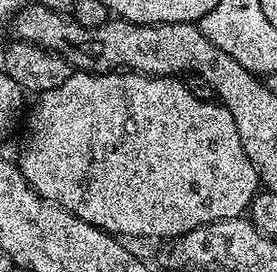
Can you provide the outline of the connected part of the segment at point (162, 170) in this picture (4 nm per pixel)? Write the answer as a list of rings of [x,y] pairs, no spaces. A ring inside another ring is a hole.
[[[82,71],[72,72],[69,79],[65,79],[65,83],[61,83],[61,87],[53,87],[53,91],[45,91],[38,94],[34,98],[35,106],[31,109],[31,118],[27,121],[27,146],[23,149],[23,154],[17,157],[19,170],[23,172],[23,178],[31,185],[31,190],[39,197],[44,197],[47,201],[52,201],[55,205],[60,205],[65,211],[69,211],[73,215],[77,215],[77,219],[85,219],[85,223],[89,223],[98,229],[104,229],[106,233],[118,235],[120,238],[127,237],[167,237],[166,239],[174,239],[190,229],[199,229],[202,225],[211,225],[215,221],[224,221],[225,219],[233,219],[234,217],[242,217],[251,208],[252,201],[255,200],[261,189],[259,180],[259,172],[255,169],[255,165],[249,159],[249,155],[245,155],[245,147],[241,147],[241,139],[237,135],[237,123],[233,123],[233,115],[227,109],[227,106],[215,101],[202,101],[201,98],[193,96],[187,90],[186,84],[182,80],[175,77],[146,77],[144,73],[128,73],[120,71],[117,73],[84,73]]]

